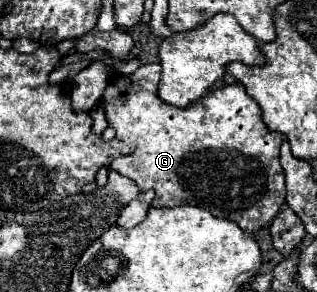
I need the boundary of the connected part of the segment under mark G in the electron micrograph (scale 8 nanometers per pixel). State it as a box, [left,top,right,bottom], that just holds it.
[101,84,285,232]

